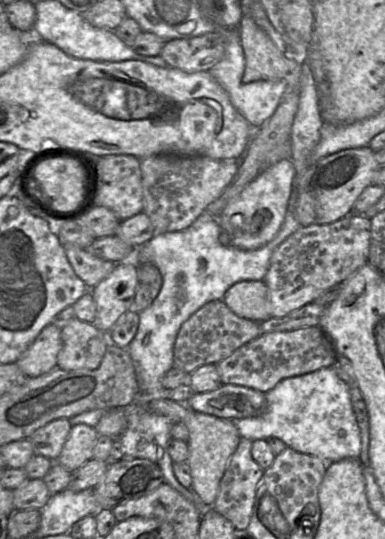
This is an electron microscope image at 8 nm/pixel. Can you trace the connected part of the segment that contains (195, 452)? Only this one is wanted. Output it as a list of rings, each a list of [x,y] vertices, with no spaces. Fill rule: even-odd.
[[[169,399],[152,400],[148,404],[148,410],[152,413],[167,416],[173,422],[182,422],[185,424],[189,431],[187,442],[189,457],[187,463],[192,476],[191,489],[200,497],[203,503],[213,506],[219,492],[221,478],[241,439],[233,421],[196,412],[188,408],[184,403]]]

